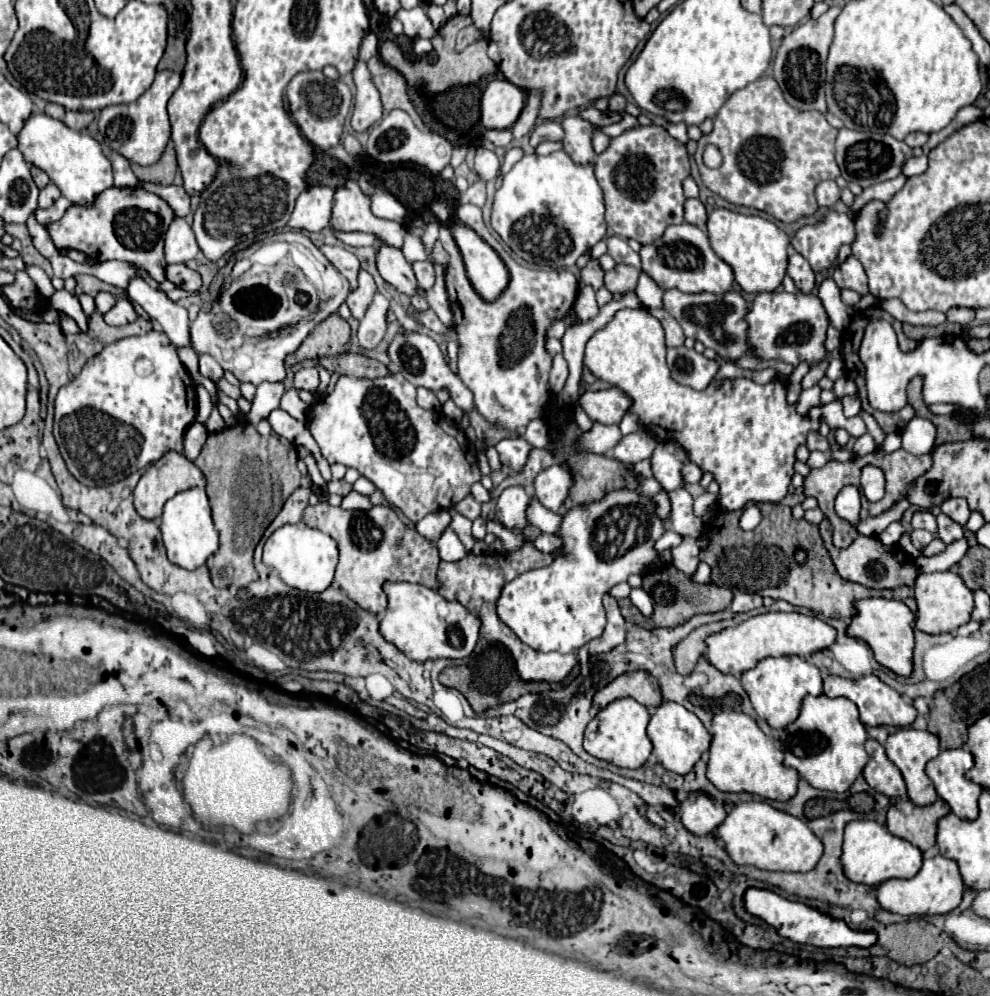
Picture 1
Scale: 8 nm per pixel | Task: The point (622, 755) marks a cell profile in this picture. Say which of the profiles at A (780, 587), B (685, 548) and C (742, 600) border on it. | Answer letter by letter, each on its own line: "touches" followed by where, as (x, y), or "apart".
A: apart
B: apart
C: apart

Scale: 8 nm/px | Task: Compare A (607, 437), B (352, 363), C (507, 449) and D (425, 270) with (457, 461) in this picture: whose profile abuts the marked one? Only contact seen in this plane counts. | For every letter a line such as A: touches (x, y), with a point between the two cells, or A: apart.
A: apart
B: touches (365, 378)
C: apart
D: apart

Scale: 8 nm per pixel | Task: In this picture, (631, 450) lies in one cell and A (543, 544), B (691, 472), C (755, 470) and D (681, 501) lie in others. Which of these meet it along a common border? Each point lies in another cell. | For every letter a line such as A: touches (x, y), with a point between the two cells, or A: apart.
A: apart
B: apart
C: touches (648, 429)
D: apart

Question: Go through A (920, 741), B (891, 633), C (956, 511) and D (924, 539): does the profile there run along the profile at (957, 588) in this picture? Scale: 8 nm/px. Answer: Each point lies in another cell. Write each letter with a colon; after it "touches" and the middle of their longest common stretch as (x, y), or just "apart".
A: apart
B: touches (914, 621)
C: apart
D: apart

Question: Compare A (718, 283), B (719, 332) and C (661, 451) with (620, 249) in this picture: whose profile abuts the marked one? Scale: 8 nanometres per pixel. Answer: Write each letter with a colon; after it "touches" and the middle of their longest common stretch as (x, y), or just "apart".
A: touches (640, 260)
B: apart
C: apart

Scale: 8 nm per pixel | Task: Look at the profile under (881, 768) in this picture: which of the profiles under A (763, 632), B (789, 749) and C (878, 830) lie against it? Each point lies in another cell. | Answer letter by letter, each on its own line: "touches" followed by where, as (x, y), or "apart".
A: apart
B: touches (867, 755)
C: apart

